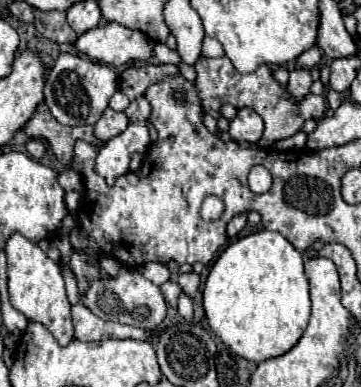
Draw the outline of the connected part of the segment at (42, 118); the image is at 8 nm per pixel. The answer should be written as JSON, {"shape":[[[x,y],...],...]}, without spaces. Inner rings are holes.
{"shape":[[[46,103],[38,105],[34,117],[26,123],[24,131],[26,131],[28,137],[44,139],[50,145],[50,149],[54,151],[54,155],[64,165],[72,163],[72,143],[74,141],[84,139],[88,143],[100,143],[94,137],[90,125],[84,125],[84,127],[66,127],[66,125],[60,125],[58,121],[54,121],[54,117],[50,115]]]}

